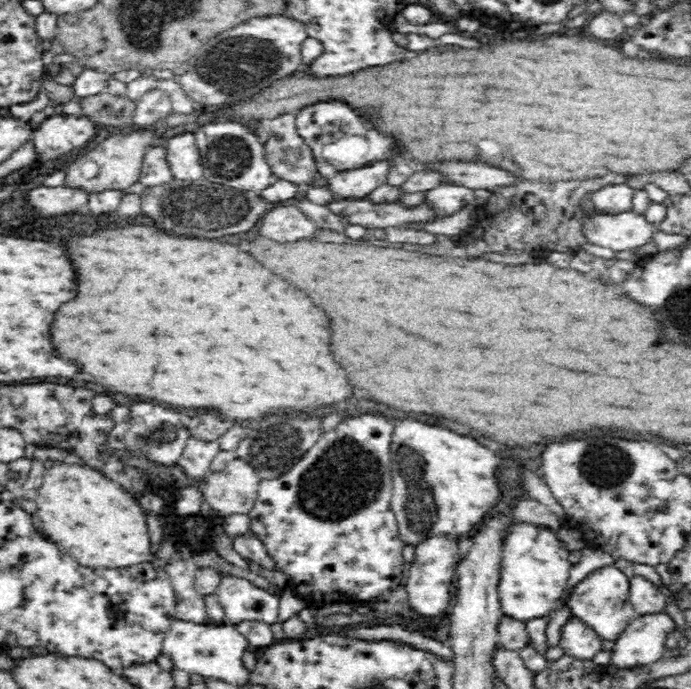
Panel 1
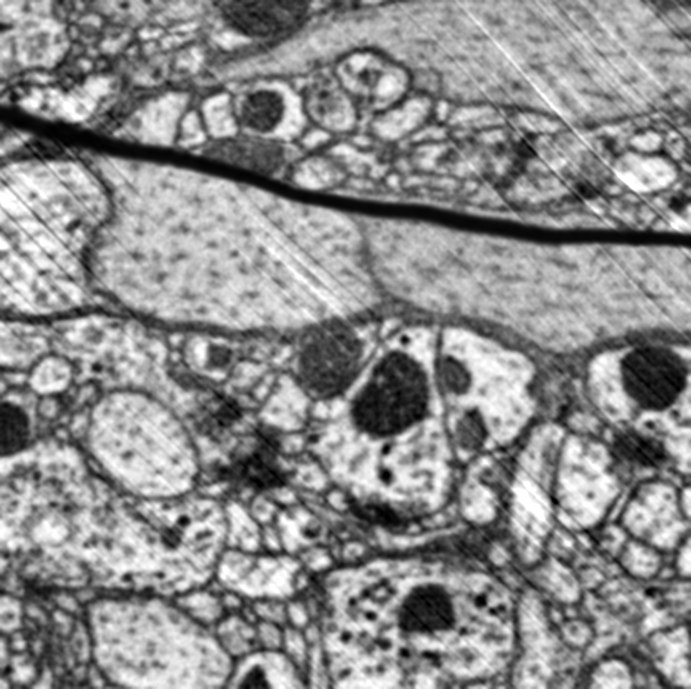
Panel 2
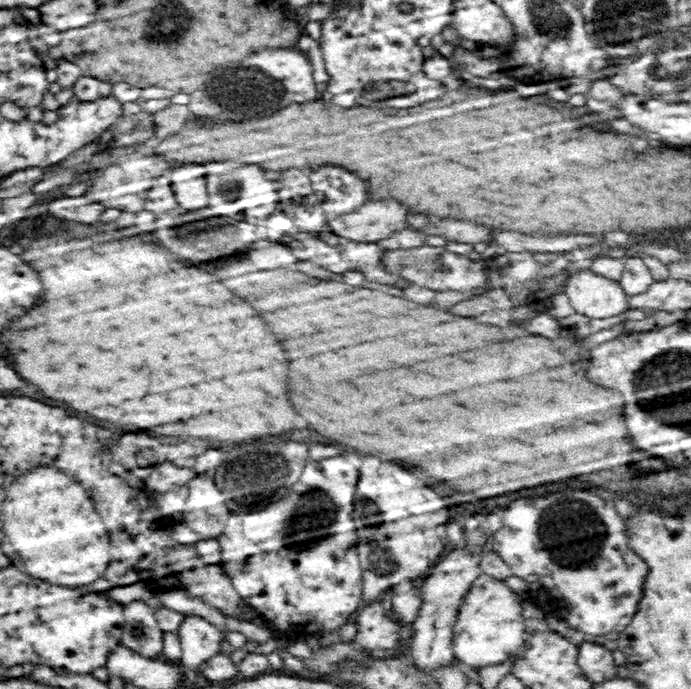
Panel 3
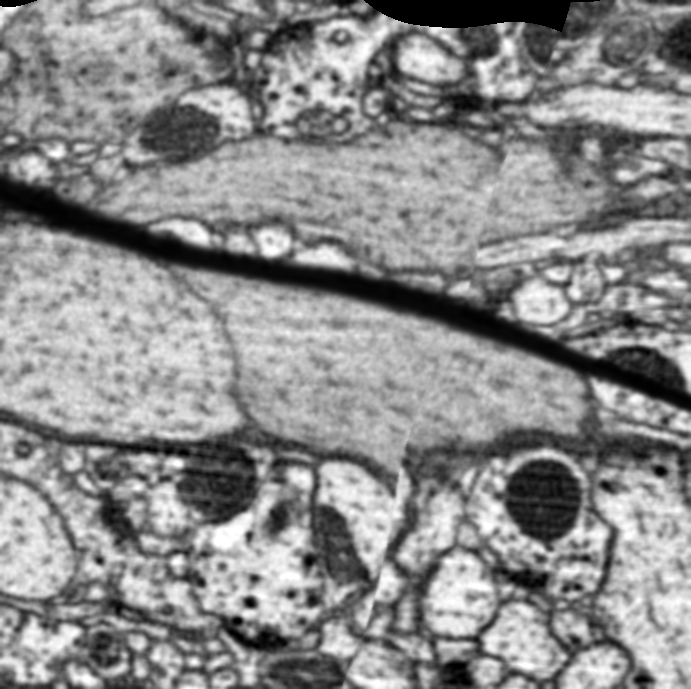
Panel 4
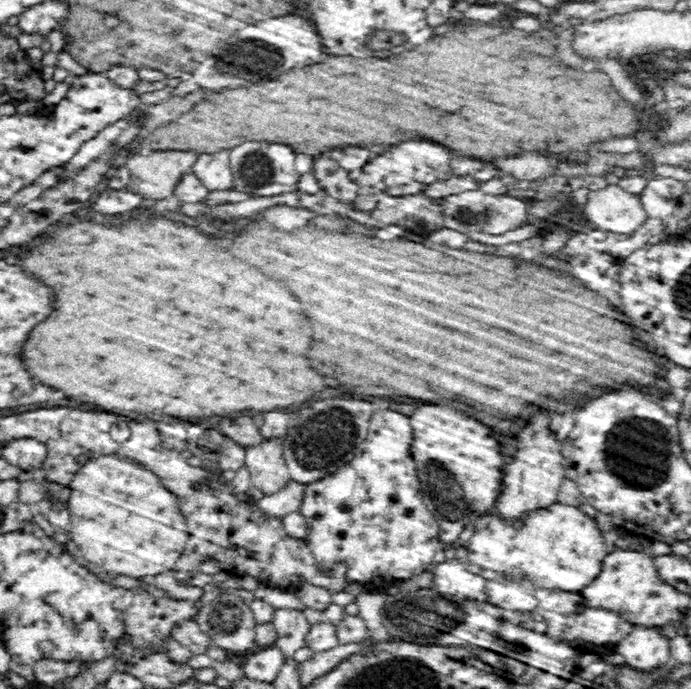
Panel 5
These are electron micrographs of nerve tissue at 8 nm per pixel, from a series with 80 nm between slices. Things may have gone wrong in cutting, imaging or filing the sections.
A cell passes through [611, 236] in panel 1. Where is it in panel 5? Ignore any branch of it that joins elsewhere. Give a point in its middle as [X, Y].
[611, 209]

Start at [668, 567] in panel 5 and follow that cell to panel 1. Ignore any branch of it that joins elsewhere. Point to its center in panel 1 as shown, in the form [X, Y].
[646, 598]

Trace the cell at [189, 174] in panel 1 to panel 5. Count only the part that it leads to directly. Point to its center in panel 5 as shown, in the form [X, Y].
[214, 169]

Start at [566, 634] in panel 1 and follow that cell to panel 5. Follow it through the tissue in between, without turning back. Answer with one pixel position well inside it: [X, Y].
[648, 650]

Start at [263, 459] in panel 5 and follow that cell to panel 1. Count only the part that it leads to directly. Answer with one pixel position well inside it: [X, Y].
[233, 490]

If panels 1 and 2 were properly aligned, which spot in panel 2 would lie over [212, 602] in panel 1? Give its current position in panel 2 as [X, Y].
[267, 530]

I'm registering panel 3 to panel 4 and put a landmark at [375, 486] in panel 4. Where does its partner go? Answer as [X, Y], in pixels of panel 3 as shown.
[413, 481]

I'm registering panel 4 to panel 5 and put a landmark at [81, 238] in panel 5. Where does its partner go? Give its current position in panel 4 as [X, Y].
[12, 228]

